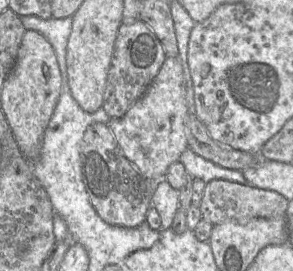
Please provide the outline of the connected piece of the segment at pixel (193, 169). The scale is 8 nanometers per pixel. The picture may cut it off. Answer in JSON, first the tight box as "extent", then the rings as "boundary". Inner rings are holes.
{"extent":[179,147,247,184],"boundary":[[[189,147],[181,154],[179,161],[184,165],[189,178],[198,178],[205,183],[222,179],[239,184],[247,184],[242,171],[223,168],[195,154]]]}

